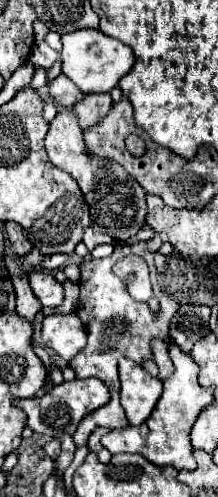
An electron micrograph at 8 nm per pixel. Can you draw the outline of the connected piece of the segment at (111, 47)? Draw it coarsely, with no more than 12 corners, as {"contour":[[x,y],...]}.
{"contour":[[100,30],[62,34],[62,74],[110,92],[132,50]]}

